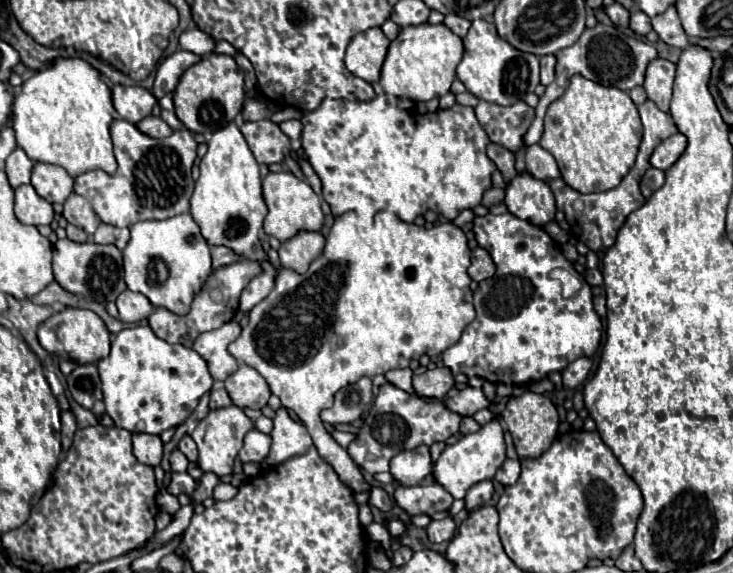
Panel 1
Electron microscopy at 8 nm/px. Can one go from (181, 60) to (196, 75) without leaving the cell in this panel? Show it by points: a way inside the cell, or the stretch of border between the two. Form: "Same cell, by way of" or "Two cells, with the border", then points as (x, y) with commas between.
Two cells, with the border (172, 93), (175, 91), (181, 76), (191, 66), (198, 64), (202, 57)

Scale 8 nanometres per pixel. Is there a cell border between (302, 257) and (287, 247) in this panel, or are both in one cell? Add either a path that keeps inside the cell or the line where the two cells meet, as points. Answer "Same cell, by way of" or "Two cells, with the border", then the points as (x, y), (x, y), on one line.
Same cell, by way of (295, 253)

